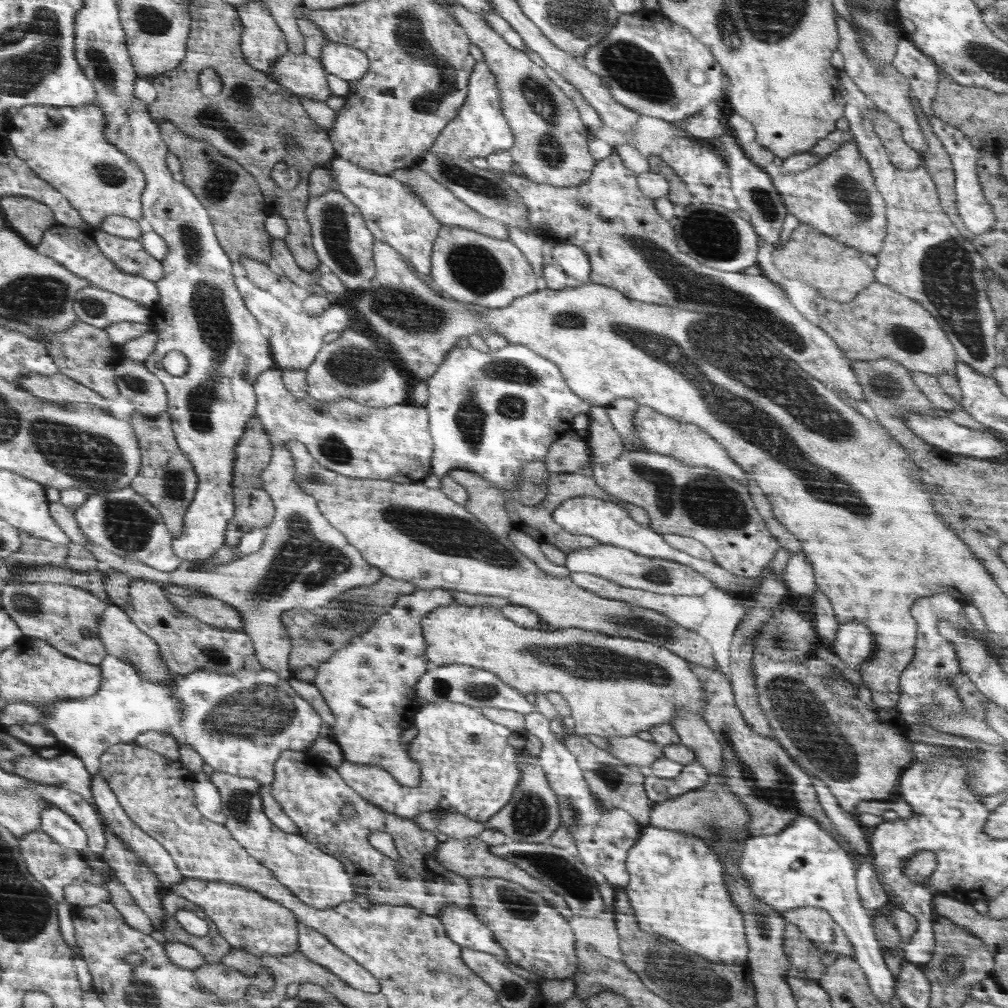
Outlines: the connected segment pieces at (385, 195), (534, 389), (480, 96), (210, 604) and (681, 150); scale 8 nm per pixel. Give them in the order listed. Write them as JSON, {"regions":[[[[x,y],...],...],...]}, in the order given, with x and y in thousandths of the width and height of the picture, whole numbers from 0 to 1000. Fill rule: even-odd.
{"regions":[[[[337,155],[329,159],[333,188],[350,200],[364,218],[370,235],[379,241],[386,241],[400,256],[404,256],[410,266],[419,273],[429,268],[430,244],[437,232],[438,219],[433,216],[425,204],[418,199],[415,190],[393,181],[387,174],[360,168]]],[[[503,341],[497,346],[486,346],[485,350],[478,350],[469,344],[457,345],[450,344],[440,357],[440,361],[437,363],[429,374],[423,376],[423,384],[426,387],[426,399],[422,402],[426,409],[426,427],[430,431],[430,438],[434,442],[432,452],[430,454],[430,469],[436,474],[444,471],[446,466],[464,466],[470,468],[481,474],[488,482],[493,483],[499,487],[509,487],[515,482],[513,480],[517,477],[518,466],[522,461],[530,457],[539,457],[545,452],[545,448],[549,438],[556,437],[556,433],[567,429],[567,417],[571,411],[583,411],[587,405],[585,400],[577,395],[573,395],[569,388],[564,386],[563,379],[561,373],[557,370],[556,364],[553,360],[548,359],[545,355],[540,355],[535,352],[533,348],[526,347],[526,344],[519,341]]],[[[474,61],[465,77],[464,95],[452,117],[442,124],[427,152],[432,156],[457,157],[463,160],[470,156],[484,156],[497,149],[505,149],[512,142],[512,135],[498,109],[497,89],[493,77],[480,61]]],[[[168,588],[170,596],[183,607],[195,611],[210,621],[241,625],[243,617],[236,603],[220,594],[200,589],[183,591]]],[[[683,136],[669,138],[659,146],[655,157],[681,183],[683,190],[694,200],[713,203],[728,210],[731,210],[731,207],[734,206],[724,188],[725,179],[716,158],[704,151],[698,144],[692,142],[688,136],[685,136],[685,138]]]]}

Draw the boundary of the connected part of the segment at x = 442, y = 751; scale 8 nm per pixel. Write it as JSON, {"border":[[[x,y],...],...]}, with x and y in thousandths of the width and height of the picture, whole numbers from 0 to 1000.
{"border":[[[435,694],[431,698],[418,700],[413,708],[411,720],[414,720],[415,727],[404,740],[405,749],[418,759],[418,776],[415,780],[403,782],[386,765],[368,758],[341,754],[332,762],[334,767],[347,781],[355,785],[363,796],[369,796],[371,800],[378,801],[381,805],[389,805],[399,812],[411,812],[415,808],[431,805],[438,794],[442,794],[446,800],[451,801],[453,807],[480,815],[505,798],[509,787],[517,778],[519,764],[515,758],[523,752],[516,742],[512,744],[504,738],[504,730],[507,728],[503,720],[482,712],[475,703],[462,700],[462,697],[445,694]]]}

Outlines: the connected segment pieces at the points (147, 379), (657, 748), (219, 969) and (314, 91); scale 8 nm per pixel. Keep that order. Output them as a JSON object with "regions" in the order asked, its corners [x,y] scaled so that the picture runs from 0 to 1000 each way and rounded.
{"regions":[[[[125,356],[116,365],[120,391],[135,403],[136,409],[157,414],[169,407],[164,379],[144,359]]],[[[632,729],[603,731],[602,735],[604,747],[626,761],[642,763],[652,752],[659,751],[658,740],[650,735],[638,734]]],[[[221,954],[204,955],[192,963],[195,970],[198,970],[199,978],[230,995],[240,992],[246,980],[263,983],[269,981],[272,976],[271,968],[265,960],[256,962],[252,970],[242,968],[240,964]]],[[[284,53],[264,74],[297,97],[322,101],[329,95],[325,71],[321,64],[317,60],[303,53]]]]}

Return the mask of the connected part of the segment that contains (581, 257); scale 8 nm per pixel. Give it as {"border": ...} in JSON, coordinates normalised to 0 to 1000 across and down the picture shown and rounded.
{"border":[[[567,240],[555,241],[549,245],[547,254],[559,266],[562,274],[566,274],[571,278],[584,276],[586,257],[578,248],[577,243]]]}

